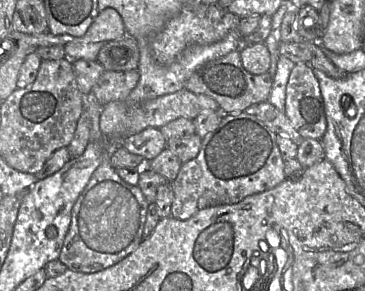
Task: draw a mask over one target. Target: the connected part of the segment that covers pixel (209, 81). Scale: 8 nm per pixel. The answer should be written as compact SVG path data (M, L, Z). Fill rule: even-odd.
M240 49L212 60L197 69L187 80L185 89L214 99L222 113L240 113L269 99L273 77L269 72L261 75L249 73L243 66Z

